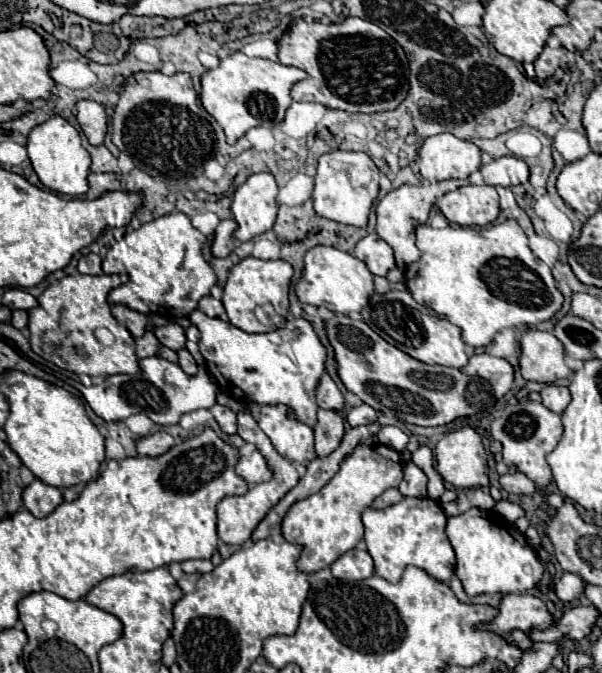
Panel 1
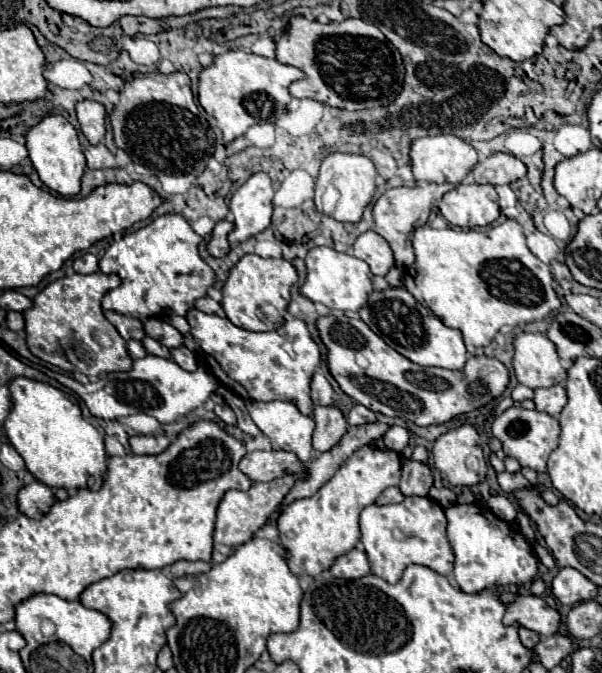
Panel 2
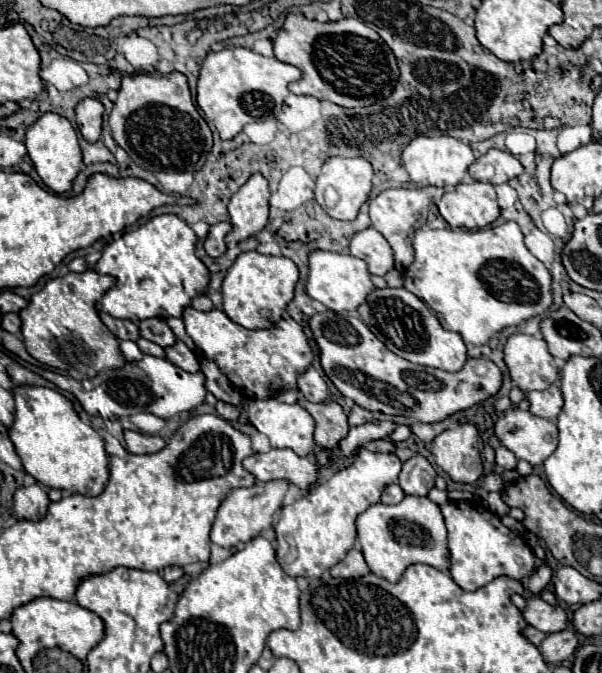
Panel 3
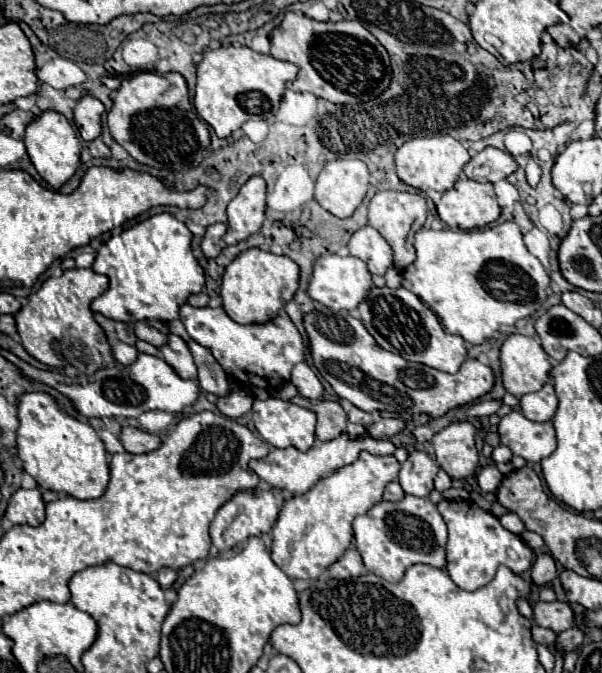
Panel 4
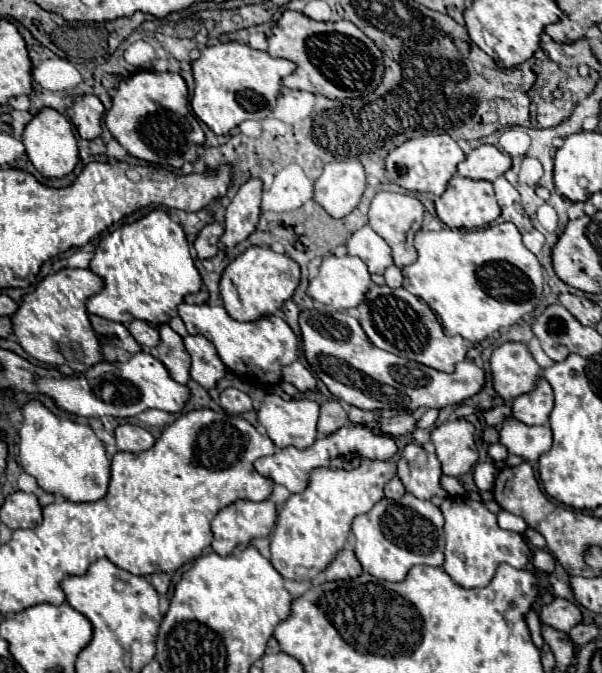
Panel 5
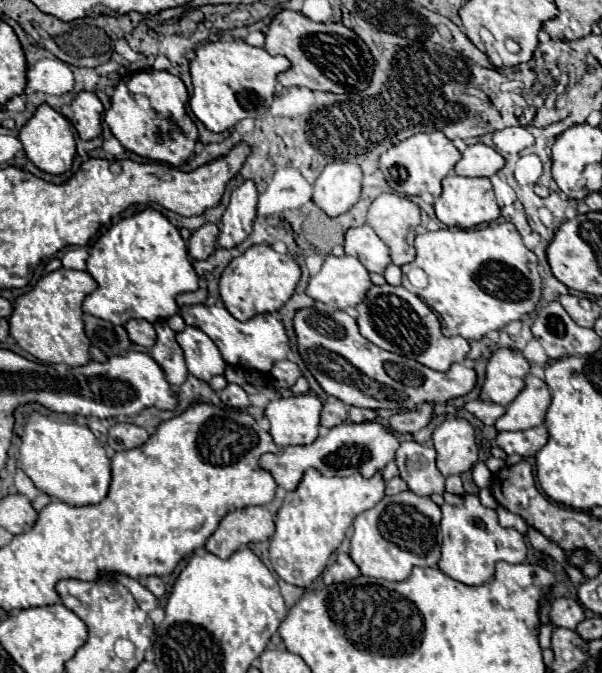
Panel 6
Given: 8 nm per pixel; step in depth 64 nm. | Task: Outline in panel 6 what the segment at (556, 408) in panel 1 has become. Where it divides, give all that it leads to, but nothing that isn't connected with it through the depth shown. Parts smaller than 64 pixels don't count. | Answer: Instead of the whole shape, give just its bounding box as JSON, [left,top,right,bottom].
[495,376,550,430]

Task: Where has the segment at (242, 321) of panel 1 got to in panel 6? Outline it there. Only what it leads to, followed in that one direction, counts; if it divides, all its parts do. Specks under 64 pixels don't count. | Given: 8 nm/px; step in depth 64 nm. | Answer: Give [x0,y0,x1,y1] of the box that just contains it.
[220,244,300,322]

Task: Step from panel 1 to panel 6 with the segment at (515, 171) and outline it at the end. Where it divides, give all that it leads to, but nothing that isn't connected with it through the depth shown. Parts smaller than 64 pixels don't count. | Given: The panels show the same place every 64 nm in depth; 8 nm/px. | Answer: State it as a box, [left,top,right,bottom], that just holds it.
[456,144,504,176]

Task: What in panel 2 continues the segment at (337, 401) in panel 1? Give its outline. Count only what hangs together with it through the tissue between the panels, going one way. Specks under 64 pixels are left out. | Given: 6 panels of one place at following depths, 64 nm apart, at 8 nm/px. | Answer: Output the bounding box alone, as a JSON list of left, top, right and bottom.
[310,372,336,406]

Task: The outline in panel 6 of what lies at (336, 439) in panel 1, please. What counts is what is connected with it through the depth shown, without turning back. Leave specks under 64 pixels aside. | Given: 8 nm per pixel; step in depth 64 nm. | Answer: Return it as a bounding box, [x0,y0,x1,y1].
[320,398,348,428]

